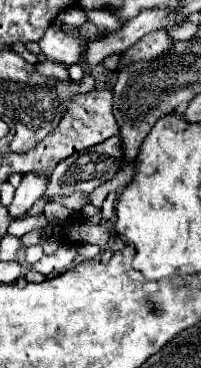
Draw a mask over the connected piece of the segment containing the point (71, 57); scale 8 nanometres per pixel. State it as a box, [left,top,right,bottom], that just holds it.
[38,23,84,67]

